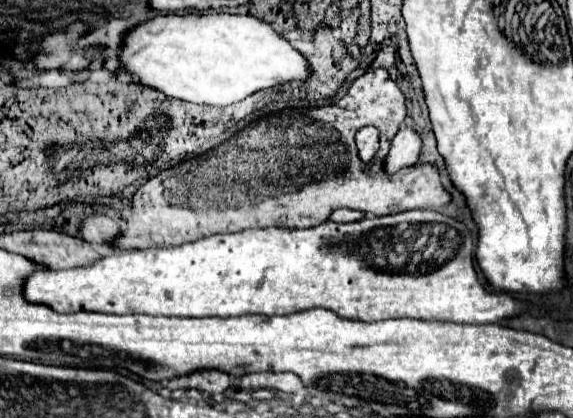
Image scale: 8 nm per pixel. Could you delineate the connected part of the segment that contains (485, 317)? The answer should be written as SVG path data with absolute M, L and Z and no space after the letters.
M403 211L395 215L367 215L355 223L321 223L309 229L265 227L211 235L173 247L115 251L89 267L33 271L23 283L29 303L41 303L57 313L145 313L177 317L233 317L245 313L291 315L305 307L329 307L339 315L361 321L397 317L441 319L451 323L501 323L527 309L525 301L505 291L487 291L473 263L473 235L465 223L441 211Z

